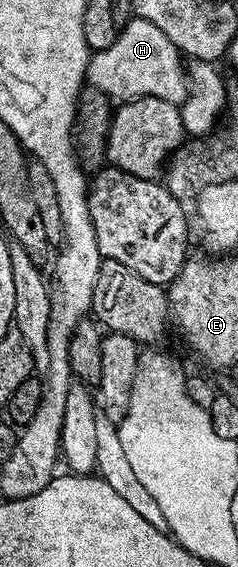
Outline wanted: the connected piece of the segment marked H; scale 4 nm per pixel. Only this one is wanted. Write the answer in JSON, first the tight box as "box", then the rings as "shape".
{"box":[87,18,189,105],"shape":[[[138,18],[130,19],[117,34],[119,37],[104,52],[90,57],[87,65],[90,83],[115,102],[135,100],[138,96],[156,96],[170,104],[182,105],[189,93],[188,69],[173,42],[157,30],[153,22]]]}

